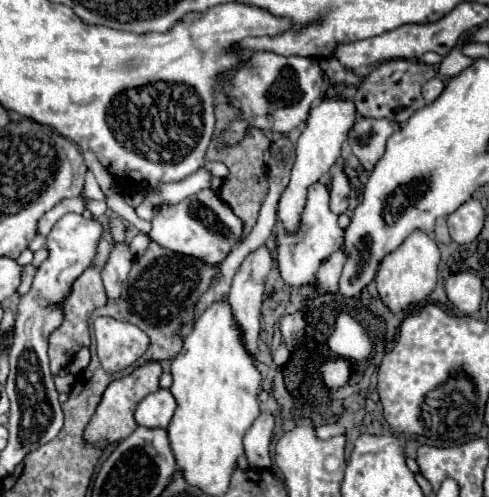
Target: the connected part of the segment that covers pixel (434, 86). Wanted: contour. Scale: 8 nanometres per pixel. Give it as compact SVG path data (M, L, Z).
M432 77L430 81L426 81L422 85L422 95L424 95L426 103L432 103L442 91L444 91L444 83L440 81L440 77Z

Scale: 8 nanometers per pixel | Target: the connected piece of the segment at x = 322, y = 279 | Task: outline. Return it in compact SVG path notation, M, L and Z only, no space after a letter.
M344 249L332 253L322 263L322 267L318 269L318 275L316 275L318 283L316 283L316 287L322 289L322 291L326 291L326 293L334 293L338 289L338 277L340 277L340 271L342 271L346 259L348 259L348 253Z

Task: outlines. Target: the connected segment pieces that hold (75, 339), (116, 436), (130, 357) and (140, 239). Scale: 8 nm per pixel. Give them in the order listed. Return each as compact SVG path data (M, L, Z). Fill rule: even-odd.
M102 235L100 241L98 241L98 249L96 249L96 257L92 259L92 265L74 281L74 285L70 289L70 295L62 301L64 321L48 337L48 355L50 355L50 371L52 371L52 375L56 375L62 367L66 367L82 347L90 345L88 319L90 319L94 309L106 305L106 291L104 291L104 285L102 285L102 279L100 279L100 265L104 265L104 261L108 259L108 245L110 245L108 237Z
M148 361L140 367L136 367L130 375L112 381L104 395L100 405L96 407L96 413L92 415L90 423L84 429L84 441L88 445L94 445L98 449L106 449L112 443L118 443L122 439L126 439L134 429L136 429L136 421L134 421L134 409L136 405L150 393L154 393L158 389L158 379L160 379L160 363L158 361Z
M98 317L94 321L94 337L106 373L116 373L132 365L150 345L150 339L142 329L112 317Z
M147 234L136 235L130 243L130 251L136 257L144 254L150 244L150 237Z

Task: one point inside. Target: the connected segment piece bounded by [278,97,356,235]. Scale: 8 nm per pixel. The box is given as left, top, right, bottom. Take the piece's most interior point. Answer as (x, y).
(317, 149)

